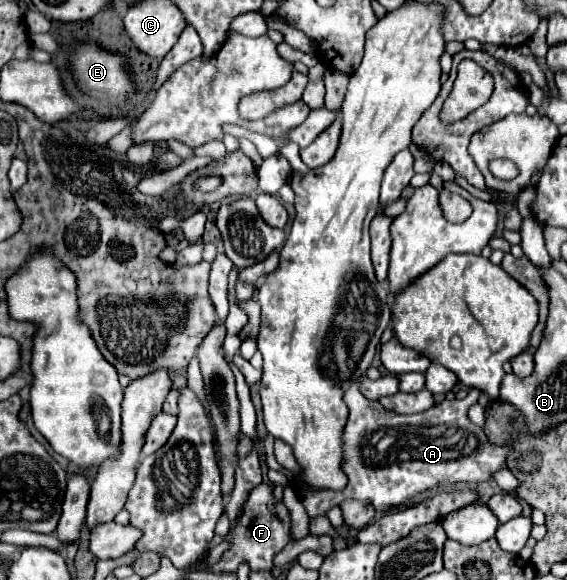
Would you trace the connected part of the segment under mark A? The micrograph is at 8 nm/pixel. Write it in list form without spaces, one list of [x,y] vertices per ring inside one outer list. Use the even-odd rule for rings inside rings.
[[[353,384],[345,392],[345,404],[349,408],[349,418],[345,424],[343,432],[343,444],[345,444],[345,458],[341,462],[343,472],[347,474],[347,486],[343,490],[325,490],[325,492],[313,492],[313,488],[305,488],[301,484],[299,474],[301,468],[297,468],[297,460],[293,460],[293,450],[283,442],[275,440],[275,458],[277,462],[287,468],[291,474],[297,478],[297,488],[301,492],[301,502],[311,518],[315,516],[325,516],[333,506],[339,506],[343,500],[353,498],[353,500],[367,500],[375,506],[379,512],[389,512],[391,508],[399,504],[411,502],[411,498],[419,492],[425,492],[429,488],[441,486],[447,488],[457,482],[481,482],[489,480],[503,464],[507,458],[507,452],[511,448],[499,448],[493,446],[487,436],[483,434],[481,428],[477,428],[469,418],[467,410],[478,402],[482,392],[477,388],[471,388],[465,400],[443,400],[441,404],[435,404],[433,408],[425,410],[423,414],[413,414],[413,416],[399,416],[395,412],[385,410],[379,402],[367,400],[361,392],[359,386]],[[379,428],[401,428],[405,432],[405,444],[407,448],[399,446],[397,448],[397,458],[393,462],[387,462],[383,466],[367,466],[361,450],[369,442],[369,438],[379,430]],[[467,438],[475,438],[475,448],[467,448]]]

